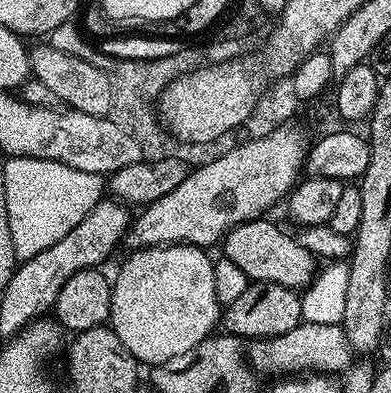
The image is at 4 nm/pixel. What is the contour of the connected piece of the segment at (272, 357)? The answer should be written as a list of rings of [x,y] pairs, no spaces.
[[[302,322],[284,335],[254,340],[253,347],[256,369],[275,375],[271,377],[287,377],[292,373],[342,373],[353,362],[353,348],[347,331],[338,323],[313,325]]]

